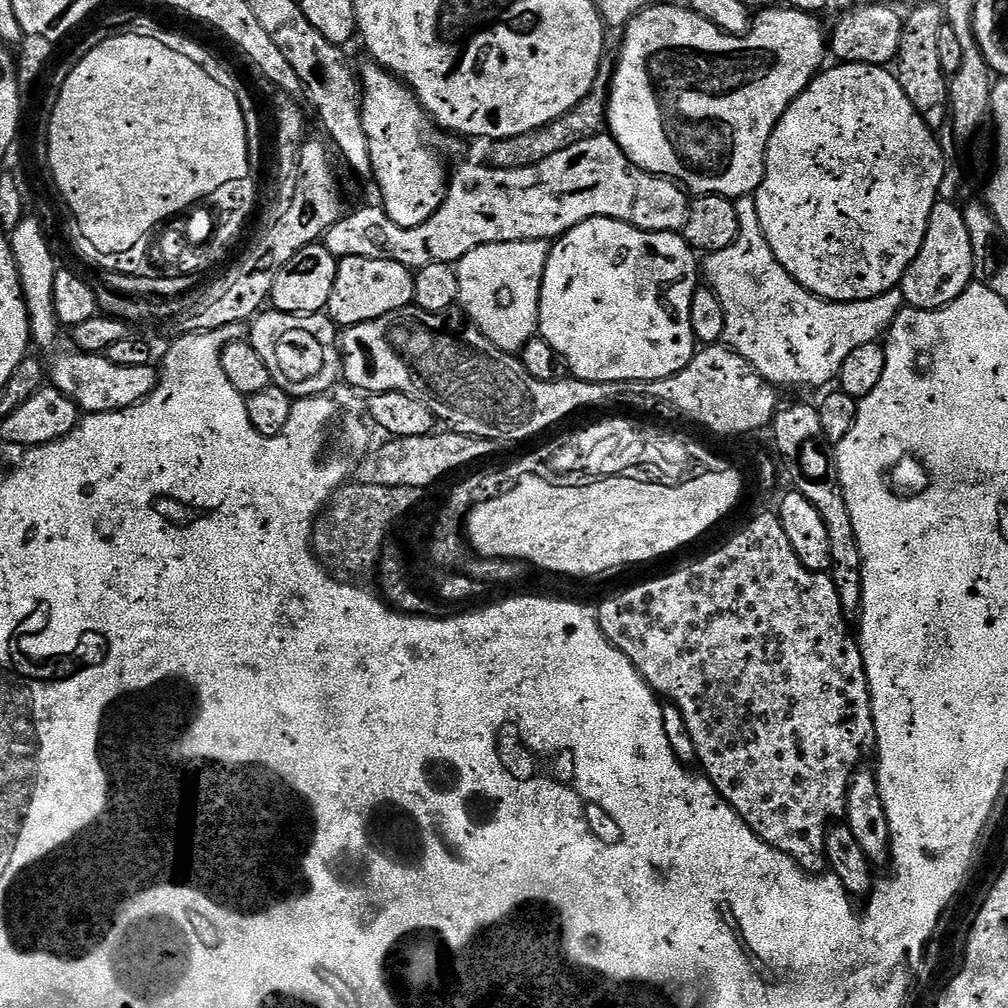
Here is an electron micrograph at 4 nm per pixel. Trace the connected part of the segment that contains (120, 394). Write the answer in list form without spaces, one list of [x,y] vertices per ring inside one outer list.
[[[71,350],[64,352],[60,360],[50,364],[50,384],[69,396],[81,413],[117,412],[135,404],[141,404],[156,389],[158,372],[152,364],[146,366],[114,366],[107,355]]]

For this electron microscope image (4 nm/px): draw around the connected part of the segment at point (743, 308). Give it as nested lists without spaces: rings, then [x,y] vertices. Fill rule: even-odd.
[[[755,195],[741,196],[735,201],[738,210],[738,222],[740,229],[738,230],[738,238],[734,238],[734,242],[730,242],[730,246],[726,246],[726,250],[718,250],[717,252],[707,253],[702,260],[702,276],[706,279],[707,287],[713,288],[718,294],[718,298],[722,302],[722,308],[726,314],[726,326],[724,327],[724,340],[727,347],[731,348],[742,358],[746,358],[746,362],[750,362],[750,366],[754,366],[754,370],[762,378],[766,378],[769,384],[783,386],[788,388],[820,388],[823,384],[828,384],[837,379],[842,370],[842,362],[846,362],[846,358],[852,351],[858,350],[858,346],[866,346],[867,344],[877,343],[892,327],[892,323],[896,321],[896,316],[901,308],[905,307],[904,294],[899,287],[892,288],[888,292],[884,292],[881,296],[875,296],[869,300],[855,300],[849,304],[838,304],[835,300],[822,300],[812,292],[806,291],[802,285],[797,282],[782,266],[782,262],[778,262],[778,258],[774,258],[774,250],[770,250],[770,242],[766,242],[762,226],[758,222],[758,210],[756,209]]]

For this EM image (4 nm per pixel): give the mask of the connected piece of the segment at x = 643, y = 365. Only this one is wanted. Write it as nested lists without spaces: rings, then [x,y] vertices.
[[[590,218],[574,226],[551,245],[544,281],[540,287],[539,335],[543,336],[546,342],[550,342],[550,346],[554,346],[554,350],[558,350],[562,358],[566,358],[568,371],[577,380],[589,380],[595,384],[624,384],[629,382],[628,380],[665,380],[667,376],[672,376],[686,367],[698,351],[698,341],[690,326],[690,302],[698,287],[696,276],[698,280],[698,256],[683,235],[674,232],[647,232],[621,220]]]

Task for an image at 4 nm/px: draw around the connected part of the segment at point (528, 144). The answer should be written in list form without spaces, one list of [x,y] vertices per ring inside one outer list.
[[[600,90],[593,91],[591,96],[582,98],[576,108],[572,108],[562,118],[558,118],[552,124],[539,128],[526,134],[518,134],[514,138],[495,141],[491,145],[493,168],[525,168],[531,164],[542,162],[550,158],[550,154],[558,154],[558,150],[566,150],[574,146],[574,142],[582,142],[591,136],[601,135],[605,131],[608,118],[608,101],[605,93]]]

